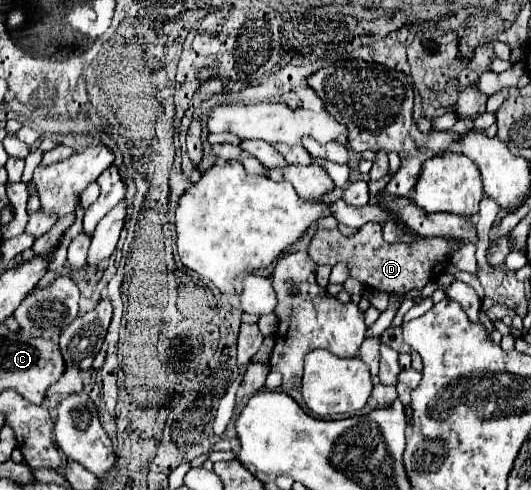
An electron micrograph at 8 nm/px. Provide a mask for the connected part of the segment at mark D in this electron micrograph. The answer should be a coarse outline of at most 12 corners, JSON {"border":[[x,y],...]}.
{"border":[[317,230],[315,264],[345,262],[361,284],[403,296],[445,272],[461,240],[385,242]]}

